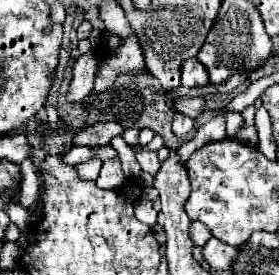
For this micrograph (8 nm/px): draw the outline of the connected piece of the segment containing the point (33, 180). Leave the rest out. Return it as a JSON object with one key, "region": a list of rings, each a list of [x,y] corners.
{"region":[[[30,156],[20,164],[22,168],[22,182],[20,182],[20,192],[18,192],[18,204],[24,206],[26,210],[38,200],[38,174],[34,168],[34,162],[30,162]]]}

